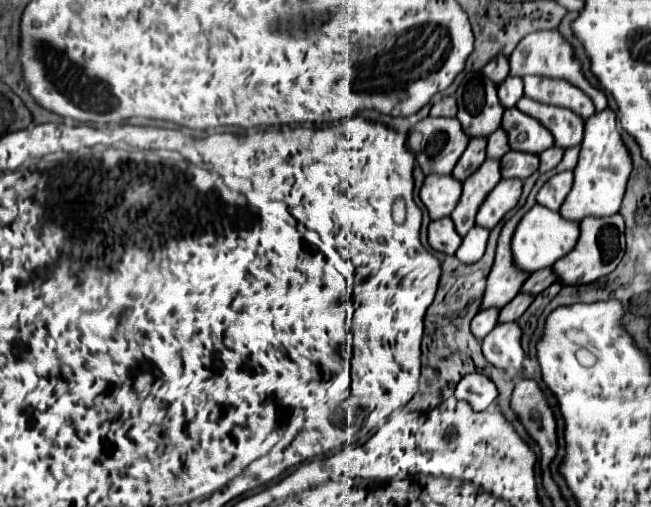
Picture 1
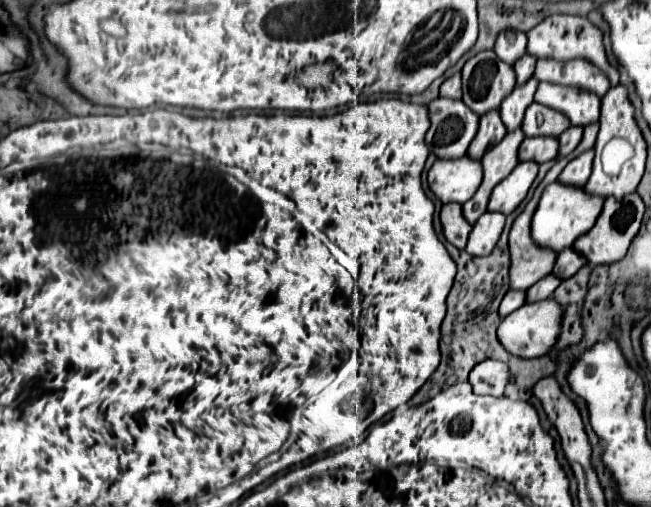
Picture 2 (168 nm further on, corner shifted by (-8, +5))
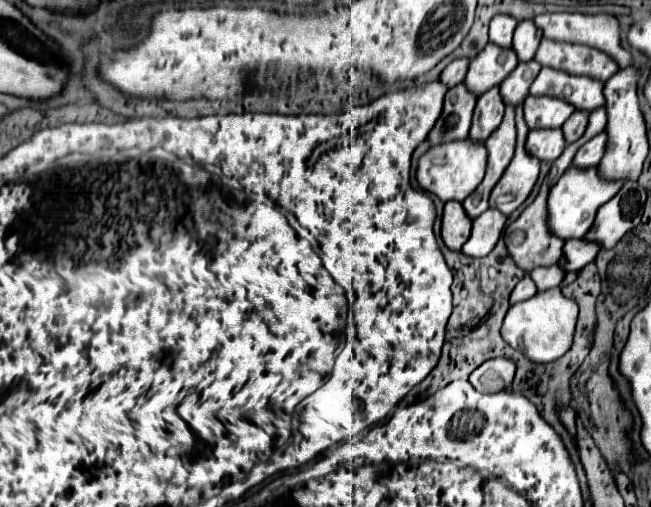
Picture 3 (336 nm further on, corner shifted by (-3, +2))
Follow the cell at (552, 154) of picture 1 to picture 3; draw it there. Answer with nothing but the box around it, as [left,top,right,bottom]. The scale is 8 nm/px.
[561,111,589,145]

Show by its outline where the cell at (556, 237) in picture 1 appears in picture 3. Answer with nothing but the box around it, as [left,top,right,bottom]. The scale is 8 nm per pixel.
[547,169,621,241]

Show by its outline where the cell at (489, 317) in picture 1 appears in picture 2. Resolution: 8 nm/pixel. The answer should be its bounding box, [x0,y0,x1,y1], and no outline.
[500,290,526,318]

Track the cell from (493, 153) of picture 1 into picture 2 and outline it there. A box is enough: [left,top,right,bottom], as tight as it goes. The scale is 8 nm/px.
[500,76,538,132]

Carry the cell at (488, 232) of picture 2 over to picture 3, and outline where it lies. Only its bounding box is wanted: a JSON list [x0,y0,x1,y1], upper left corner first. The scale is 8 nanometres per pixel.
[463,209,505,257]

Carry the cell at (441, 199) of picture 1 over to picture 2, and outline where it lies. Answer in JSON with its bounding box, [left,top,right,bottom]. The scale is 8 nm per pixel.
[428,156,482,204]

